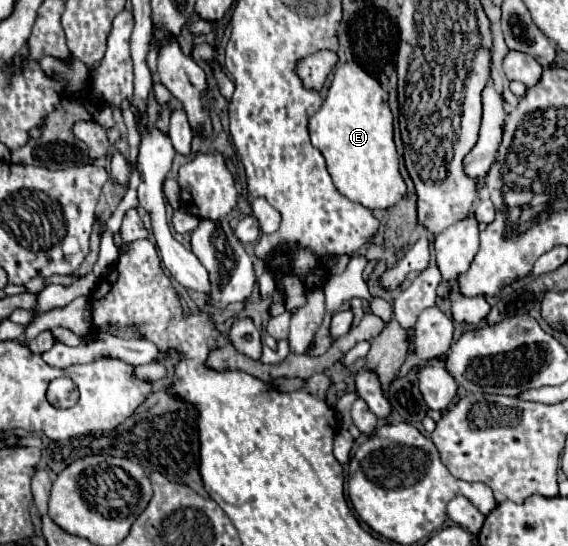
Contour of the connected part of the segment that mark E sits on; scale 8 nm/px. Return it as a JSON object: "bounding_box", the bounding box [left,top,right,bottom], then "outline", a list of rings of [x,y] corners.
{"bounding_box":[307,63,407,209],"outline":[[[345,63],[345,65],[337,67],[329,93],[327,93],[321,109],[309,117],[307,129],[309,129],[313,147],[319,149],[319,153],[325,157],[327,171],[337,187],[337,191],[343,197],[347,197],[349,201],[355,201],[367,209],[387,209],[405,197],[407,187],[399,173],[399,157],[397,157],[397,149],[393,143],[393,115],[387,105],[387,91],[379,85],[379,81],[375,77],[361,71],[361,67],[357,67],[357,63]]]}

